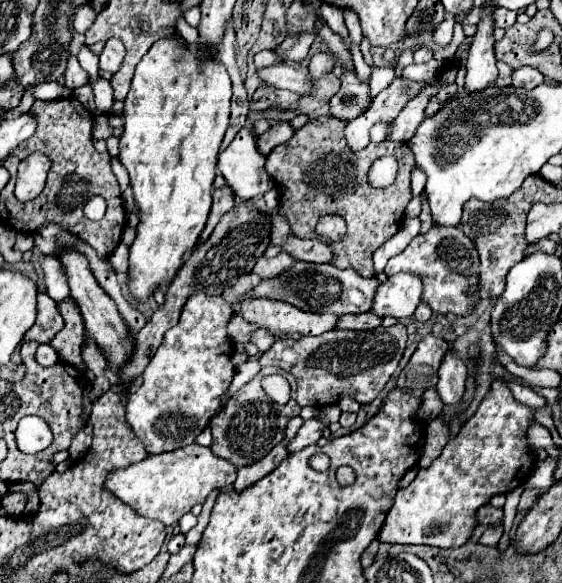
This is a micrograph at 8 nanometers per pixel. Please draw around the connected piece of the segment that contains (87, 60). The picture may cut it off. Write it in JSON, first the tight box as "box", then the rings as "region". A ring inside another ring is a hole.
{"box":[78,46,98,76],"region":[[[82,46],[82,50],[80,50],[80,54],[78,54],[80,66],[82,66],[90,76],[98,74],[98,56],[96,56],[94,52],[90,52],[88,46]],[[82,50],[86,50],[86,52],[82,52]]]}

